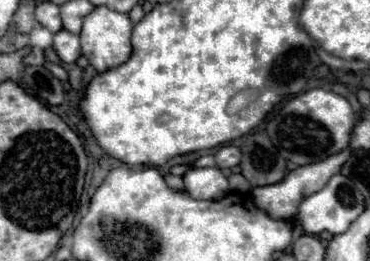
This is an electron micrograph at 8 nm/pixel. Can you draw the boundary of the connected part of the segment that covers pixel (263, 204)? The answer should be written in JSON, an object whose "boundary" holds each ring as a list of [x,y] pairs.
{"boundary":[[[345,149],[345,153],[335,153],[333,157],[327,157],[325,161],[317,161],[313,165],[303,165],[303,167],[297,167],[295,171],[291,171],[285,181],[279,181],[277,185],[265,185],[265,187],[255,187],[253,189],[253,199],[255,199],[255,205],[265,211],[269,217],[273,219],[285,219],[285,221],[291,221],[291,219],[297,219],[297,207],[299,203],[307,197],[307,195],[313,195],[317,191],[321,191],[329,177],[333,173],[337,173],[341,169],[341,165],[349,159],[349,149]]]}

